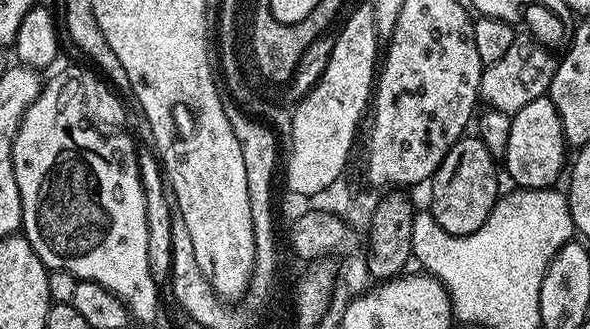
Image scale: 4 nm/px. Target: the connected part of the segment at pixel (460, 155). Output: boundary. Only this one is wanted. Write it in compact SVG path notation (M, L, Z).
M476 135L462 136L448 155L444 155L440 167L428 182L429 213L444 231L448 231L448 235L472 235L472 231L480 231L500 196L498 173L500 177L499 162L490 154L486 144Z

